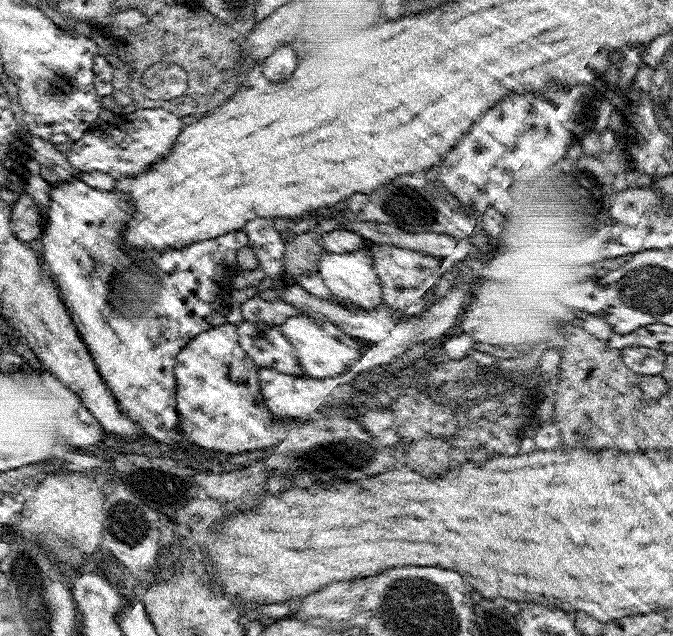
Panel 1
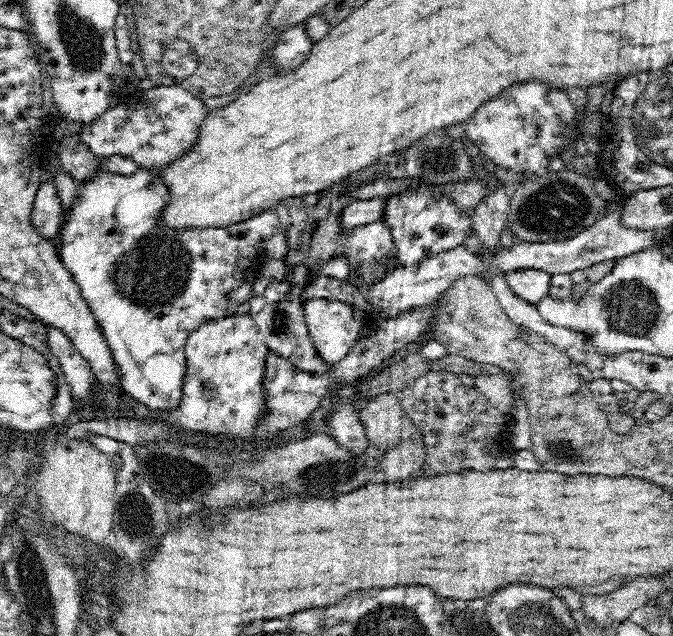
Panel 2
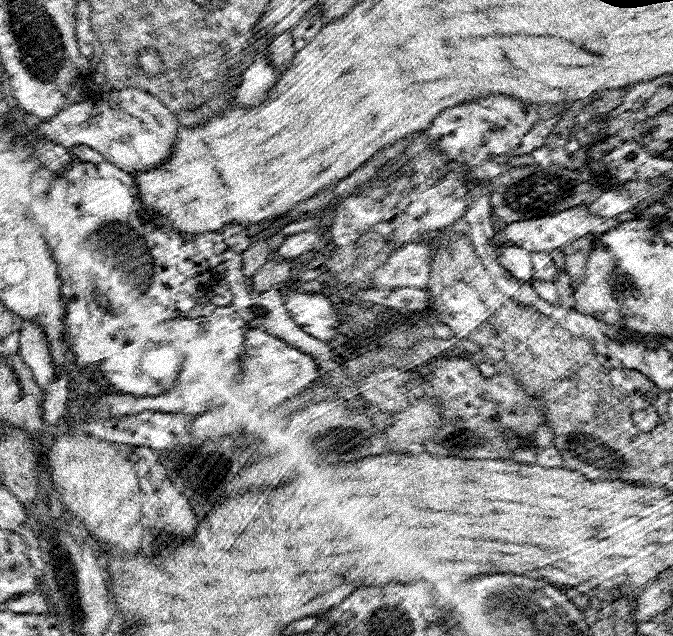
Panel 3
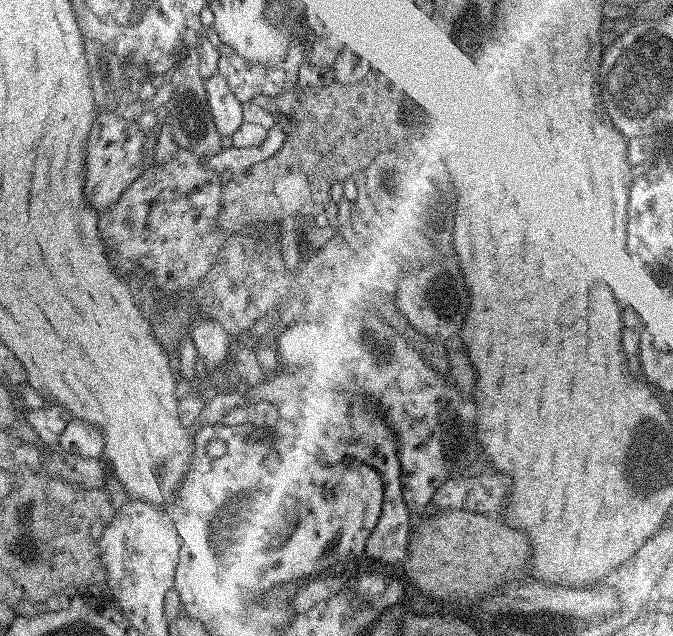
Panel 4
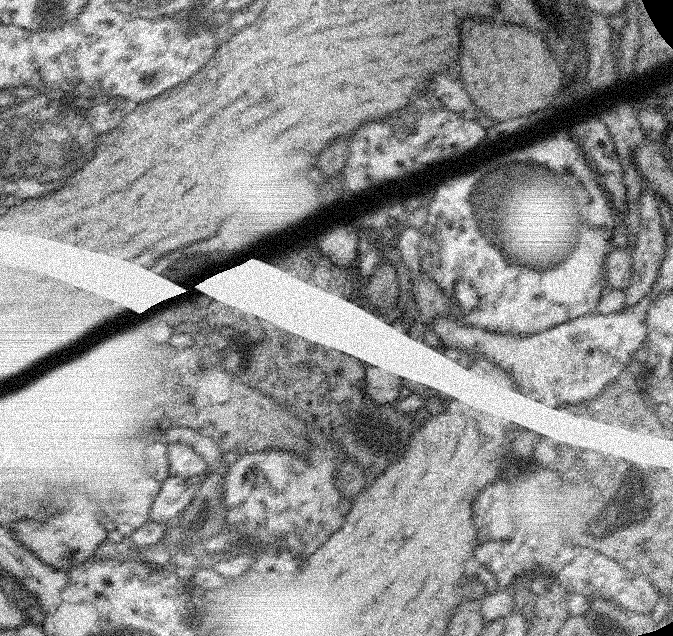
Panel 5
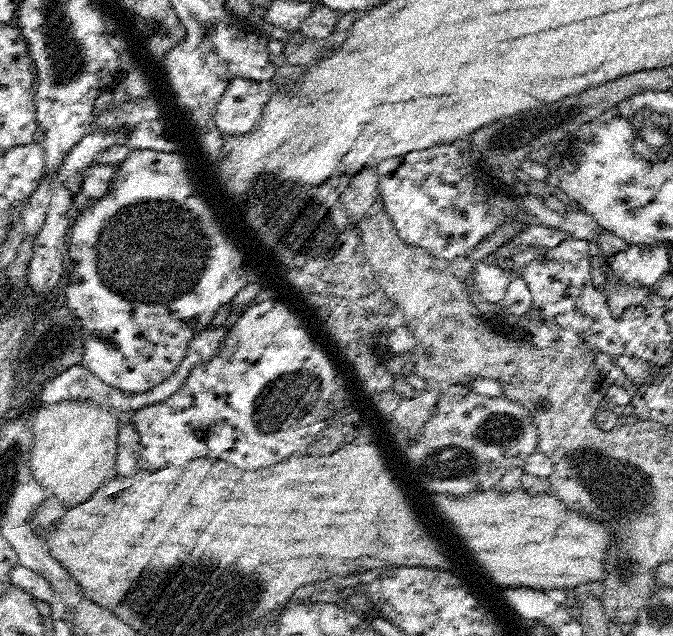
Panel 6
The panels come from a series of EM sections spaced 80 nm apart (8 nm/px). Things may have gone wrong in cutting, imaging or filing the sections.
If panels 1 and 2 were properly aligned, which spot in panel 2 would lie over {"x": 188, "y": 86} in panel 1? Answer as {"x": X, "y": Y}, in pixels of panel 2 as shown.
{"x": 202, "y": 66}

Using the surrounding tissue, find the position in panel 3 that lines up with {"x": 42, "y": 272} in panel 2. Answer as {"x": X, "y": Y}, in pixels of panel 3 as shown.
{"x": 31, "y": 263}

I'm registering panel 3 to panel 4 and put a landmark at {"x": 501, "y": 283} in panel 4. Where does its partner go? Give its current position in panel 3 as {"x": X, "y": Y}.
{"x": 358, "y": 487}

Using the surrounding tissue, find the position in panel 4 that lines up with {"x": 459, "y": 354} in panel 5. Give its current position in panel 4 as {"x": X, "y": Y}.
{"x": 184, "y": 425}

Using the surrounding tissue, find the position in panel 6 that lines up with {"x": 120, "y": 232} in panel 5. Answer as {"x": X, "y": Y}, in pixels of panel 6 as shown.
{"x": 478, "y": 528}

